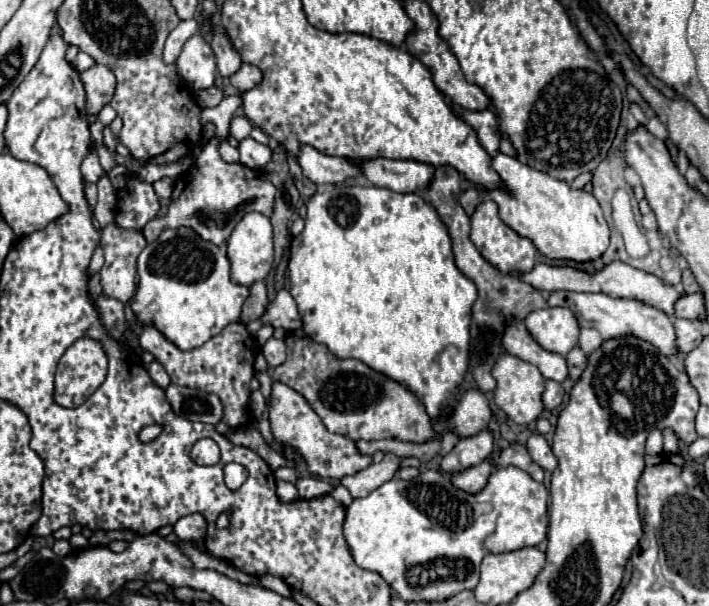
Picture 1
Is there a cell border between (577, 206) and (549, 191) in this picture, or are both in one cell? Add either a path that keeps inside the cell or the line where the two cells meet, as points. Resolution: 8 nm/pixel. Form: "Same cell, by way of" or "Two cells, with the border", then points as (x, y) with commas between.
Same cell, by way of (564, 198)

